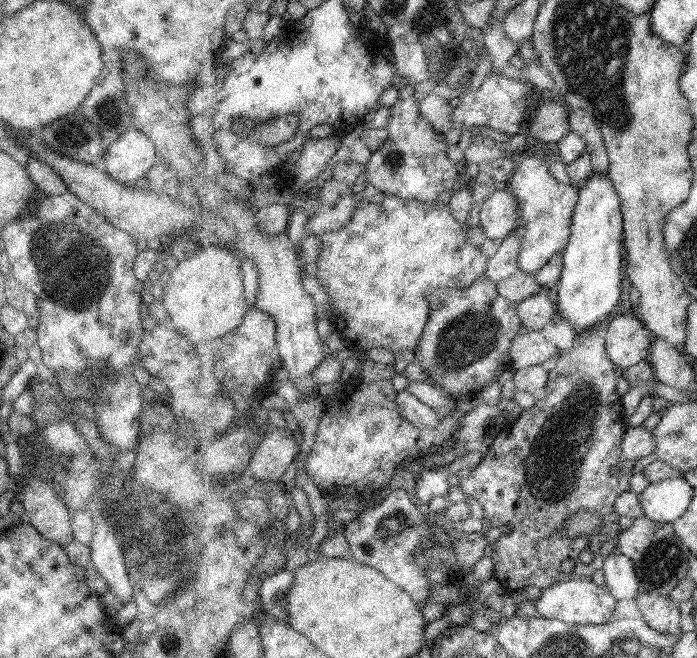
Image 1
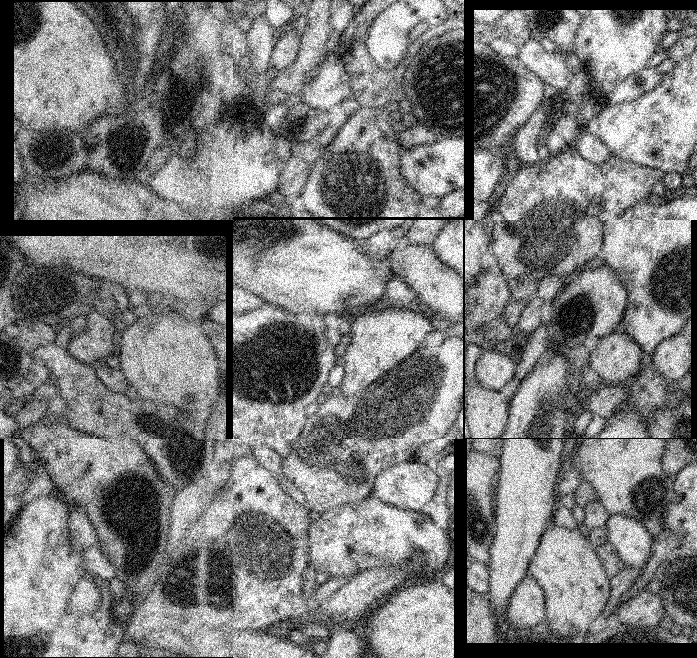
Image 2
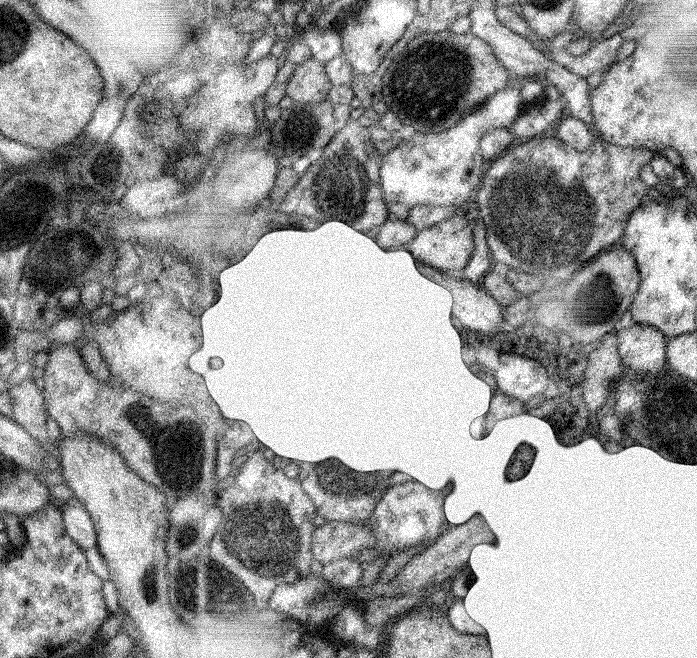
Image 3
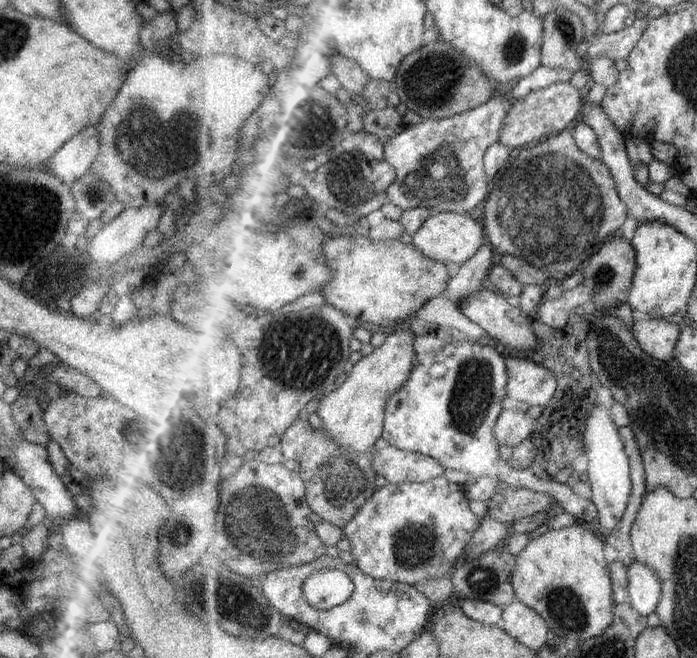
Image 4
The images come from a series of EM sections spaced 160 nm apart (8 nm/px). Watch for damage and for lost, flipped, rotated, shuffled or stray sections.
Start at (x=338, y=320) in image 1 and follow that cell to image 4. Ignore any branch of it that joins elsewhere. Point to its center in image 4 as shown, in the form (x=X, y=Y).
(x=355, y=414)

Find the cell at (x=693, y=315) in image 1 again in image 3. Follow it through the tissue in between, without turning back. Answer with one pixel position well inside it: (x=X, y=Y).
(x=690, y=354)

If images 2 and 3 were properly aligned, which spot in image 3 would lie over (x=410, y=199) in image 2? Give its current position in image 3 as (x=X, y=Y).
(x=395, y=203)

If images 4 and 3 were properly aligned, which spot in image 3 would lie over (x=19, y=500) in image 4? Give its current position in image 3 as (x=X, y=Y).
(x=19, y=495)

